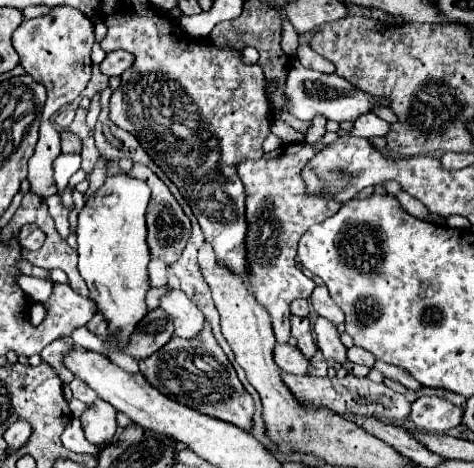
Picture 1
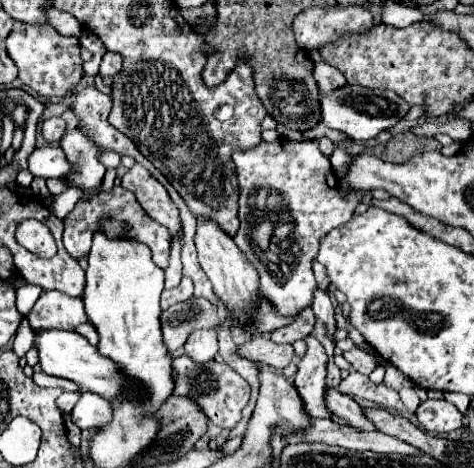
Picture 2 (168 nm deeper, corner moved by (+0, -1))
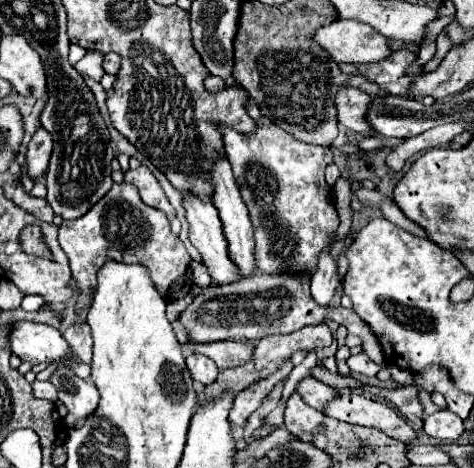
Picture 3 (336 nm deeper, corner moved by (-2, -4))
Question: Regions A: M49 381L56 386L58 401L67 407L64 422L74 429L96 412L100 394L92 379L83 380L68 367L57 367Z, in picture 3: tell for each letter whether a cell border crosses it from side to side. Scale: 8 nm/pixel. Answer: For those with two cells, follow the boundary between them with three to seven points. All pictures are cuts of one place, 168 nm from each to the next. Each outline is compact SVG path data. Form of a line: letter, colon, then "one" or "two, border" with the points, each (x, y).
A: one

